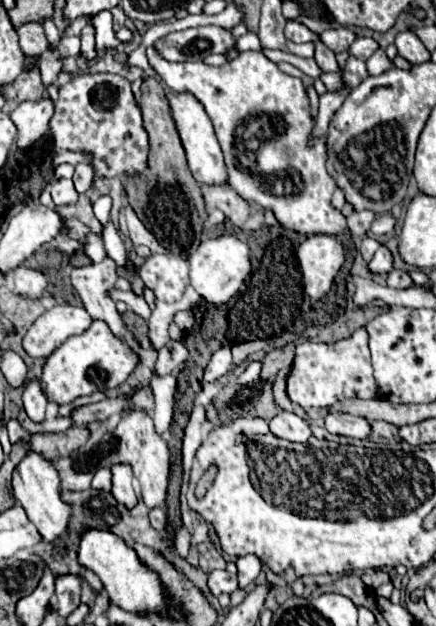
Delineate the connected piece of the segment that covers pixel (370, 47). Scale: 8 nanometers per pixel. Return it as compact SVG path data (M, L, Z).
M358 37L358 39L352 43L350 53L366 61L376 49L378 49L378 43L376 43L372 37Z

